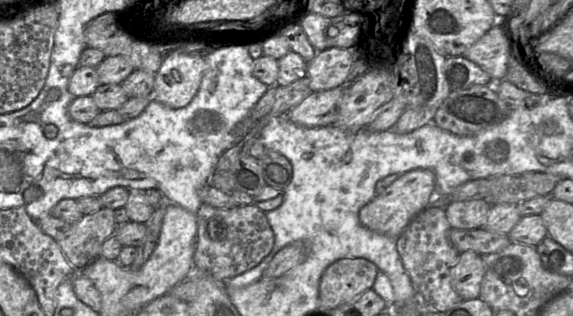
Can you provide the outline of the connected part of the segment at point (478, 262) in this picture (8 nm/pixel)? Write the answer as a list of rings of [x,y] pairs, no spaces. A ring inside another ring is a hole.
[[[474,251],[460,253],[458,263],[451,269],[451,283],[463,300],[477,299],[485,267],[482,256]]]

